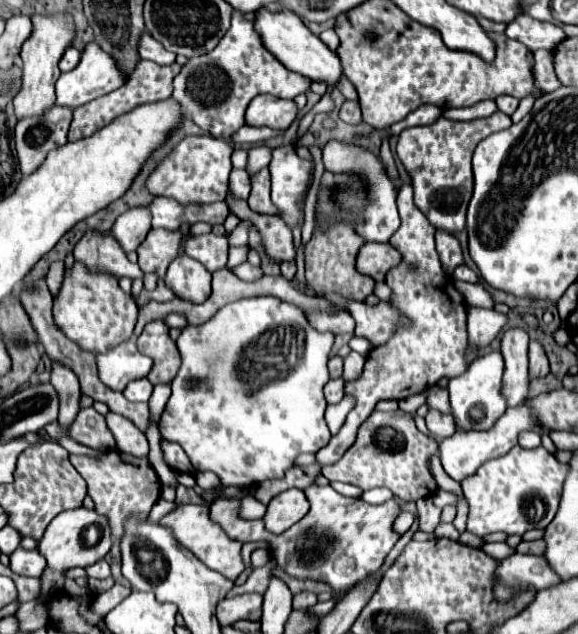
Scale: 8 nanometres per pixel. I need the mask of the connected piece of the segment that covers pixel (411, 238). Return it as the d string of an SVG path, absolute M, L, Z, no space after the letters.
M403 183L399 187L397 207L401 215L401 227L393 233L389 243L401 253L401 263L387 273L385 283L391 289L389 303L397 311L401 311L405 319L409 319L409 325L397 327L393 337L385 345L371 349L363 373L353 381L345 381L345 395L351 395L355 399L355 407L347 413L347 419L339 429L339 433L333 435L331 441L317 451L315 455L317 461L307 467L293 467L291 471L287 471L283 479L273 479L251 487L249 493L265 505L281 491L287 491L291 487L305 489L313 485L315 479L321 475L321 469L325 465L339 461L341 455L353 445L359 425L371 415L371 411L379 401L383 399L401 401L415 393L423 393L433 385L437 385L439 379L459 377L469 367L465 357L465 353L471 349L467 335L467 305L463 295L455 289L453 279L441 267L433 239L435 227L429 223L423 211L415 207L411 183Z

